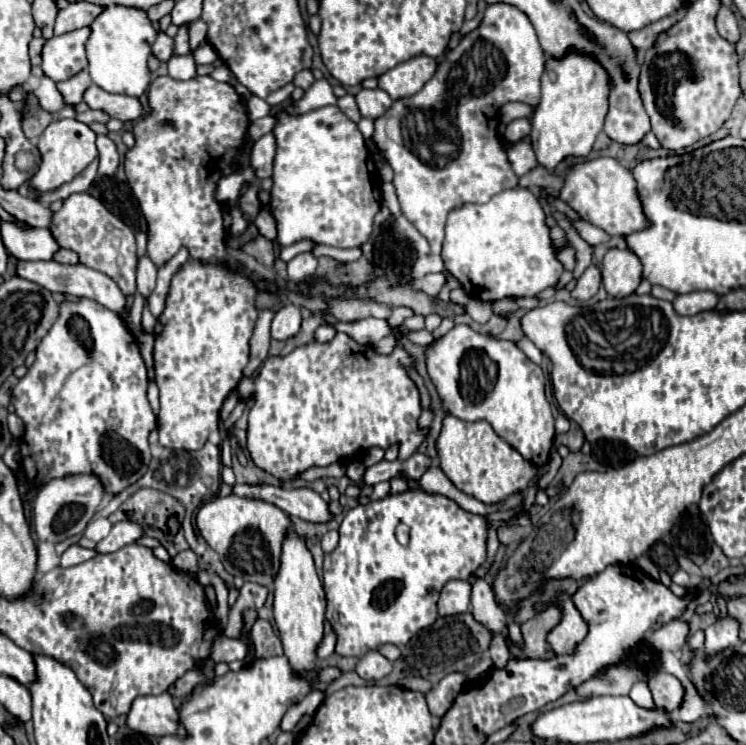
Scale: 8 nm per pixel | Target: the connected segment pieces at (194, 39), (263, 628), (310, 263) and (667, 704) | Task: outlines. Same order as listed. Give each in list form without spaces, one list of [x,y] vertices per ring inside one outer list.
[[[195,19],[187,25],[187,31],[189,31],[189,47],[191,47],[191,51],[195,51],[205,41],[205,35],[207,35],[205,23],[201,19]]]
[[[257,619],[257,623],[251,629],[253,635],[253,643],[257,649],[257,659],[267,659],[273,655],[283,655],[283,645],[281,639],[275,635],[273,627],[269,621]]]
[[[301,253],[295,259],[291,259],[287,263],[287,273],[289,273],[289,283],[297,285],[307,281],[309,277],[313,277],[317,269],[317,259],[311,253]]]
[[[657,673],[653,679],[649,679],[649,689],[653,693],[655,705],[665,709],[667,713],[673,713],[683,703],[685,689],[683,689],[681,681],[675,675]]]

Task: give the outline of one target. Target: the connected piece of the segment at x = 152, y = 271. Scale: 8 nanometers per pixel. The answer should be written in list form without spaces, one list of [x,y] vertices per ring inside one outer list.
[[[147,255],[139,257],[139,267],[137,267],[137,291],[143,297],[149,297],[151,291],[155,289],[155,279],[157,279],[157,267],[153,261],[149,261]]]

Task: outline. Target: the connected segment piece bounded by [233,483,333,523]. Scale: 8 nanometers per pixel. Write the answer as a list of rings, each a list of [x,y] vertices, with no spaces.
[[[235,485],[235,495],[241,497],[257,497],[267,503],[277,505],[287,515],[295,515],[309,523],[329,523],[333,513],[329,511],[329,503],[319,497],[319,493],[311,489],[293,489],[293,487],[273,487],[273,485]]]

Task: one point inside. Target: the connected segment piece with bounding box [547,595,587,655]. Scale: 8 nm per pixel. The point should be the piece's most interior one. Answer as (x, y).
(572, 629)

